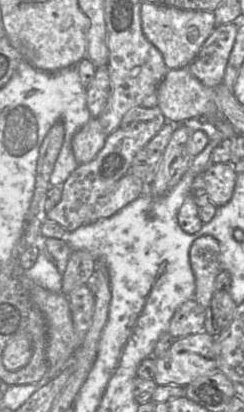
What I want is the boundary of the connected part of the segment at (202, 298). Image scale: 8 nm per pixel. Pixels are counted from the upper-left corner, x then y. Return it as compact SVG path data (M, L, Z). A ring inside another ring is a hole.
M210 235L197 238L189 250L189 259L195 277L195 299L205 309L213 296L219 265L220 246Z

